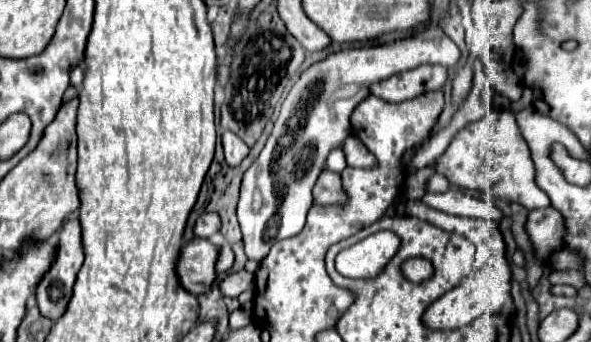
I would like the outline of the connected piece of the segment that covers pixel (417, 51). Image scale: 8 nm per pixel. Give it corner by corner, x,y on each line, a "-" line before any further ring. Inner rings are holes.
431,23
413,37
373,47
341,49
305,69
283,101
261,155
243,177
237,217
243,231
245,255
253,261
261,261
273,243
301,233
307,211
313,205
311,189
323,171
325,159
329,151
339,147
351,133
349,117
353,109
371,95
369,87
375,81
425,65
427,61
445,61
441,65
451,67
457,63
459,55
459,47
439,25

